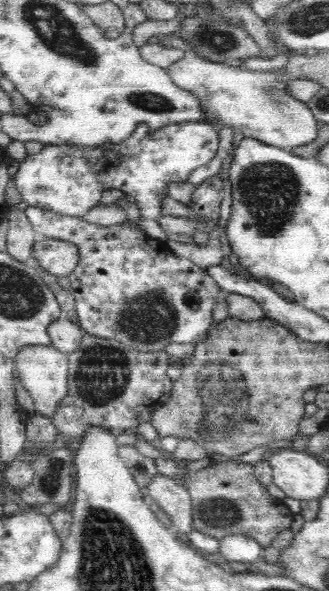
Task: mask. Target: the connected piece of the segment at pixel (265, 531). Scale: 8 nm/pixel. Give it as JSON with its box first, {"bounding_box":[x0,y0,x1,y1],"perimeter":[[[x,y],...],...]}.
{"bounding_box":[179,462,295,549],"perimeter":[[[235,462],[211,463],[205,469],[199,471],[187,471],[179,478],[182,485],[187,489],[192,500],[192,522],[194,530],[200,533],[209,534],[217,540],[223,539],[227,535],[245,535],[253,538],[263,549],[271,546],[274,539],[283,530],[292,529],[295,515],[277,499],[269,495],[265,486],[255,478],[254,467],[251,464]]]}

